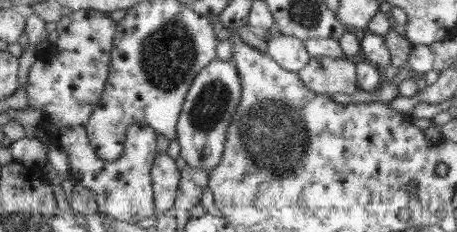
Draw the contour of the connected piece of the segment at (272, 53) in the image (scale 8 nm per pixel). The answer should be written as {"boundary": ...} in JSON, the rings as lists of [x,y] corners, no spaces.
{"boundary":[[[275,26],[269,29],[265,47],[267,47],[266,54],[275,63],[293,73],[299,71],[310,58],[299,38],[283,35]]]}

